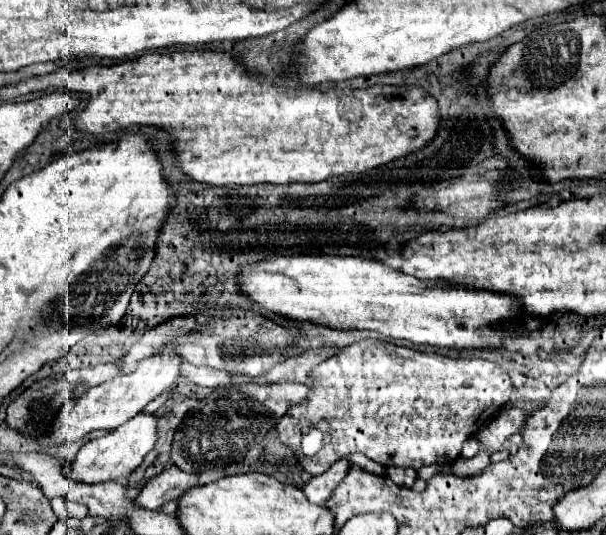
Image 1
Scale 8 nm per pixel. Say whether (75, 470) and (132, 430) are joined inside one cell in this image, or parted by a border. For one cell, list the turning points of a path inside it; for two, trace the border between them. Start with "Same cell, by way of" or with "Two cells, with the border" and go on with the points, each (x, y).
Same cell, by way of (102, 472)

